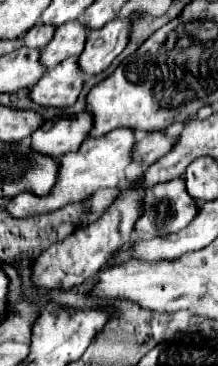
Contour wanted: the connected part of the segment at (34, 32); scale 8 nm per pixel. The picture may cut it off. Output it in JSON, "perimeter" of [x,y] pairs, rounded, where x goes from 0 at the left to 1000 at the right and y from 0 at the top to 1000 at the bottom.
{"perimeter":[[[170,66],[170,71],[151,71],[151,77],[106,98],[106,120],[115,120],[124,131],[179,131],[179,137],[197,137],[197,131],[234,115],[243,87],[252,87],[243,71]]]}

